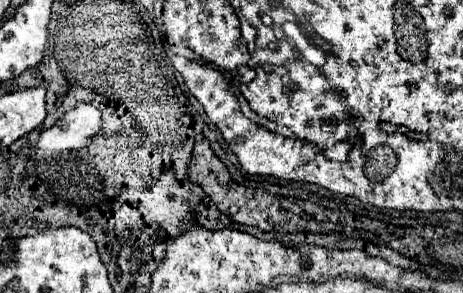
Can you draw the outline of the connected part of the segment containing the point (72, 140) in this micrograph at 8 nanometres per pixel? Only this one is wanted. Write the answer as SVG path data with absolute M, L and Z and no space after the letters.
M77 104L49 130L41 132L37 146L51 154L83 148L99 128L101 128L101 112L91 104Z

